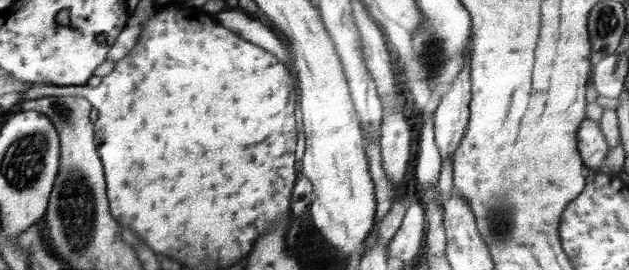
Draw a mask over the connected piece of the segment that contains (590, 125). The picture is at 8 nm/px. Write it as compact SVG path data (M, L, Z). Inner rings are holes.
M585 119L585 123L582 123L578 131L578 138L579 149L586 167L598 169L600 165L606 164L609 145L599 122Z

